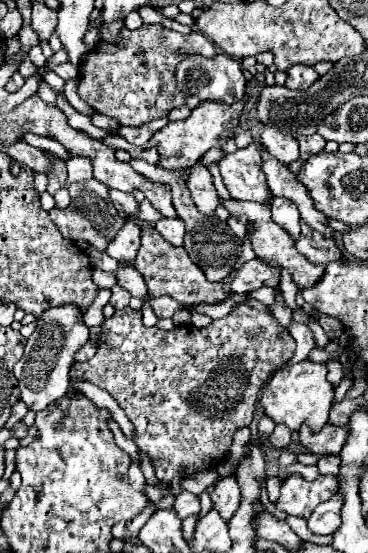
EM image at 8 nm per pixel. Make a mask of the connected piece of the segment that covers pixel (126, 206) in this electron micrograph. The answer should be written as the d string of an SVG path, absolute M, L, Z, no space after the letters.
M110 190L110 198L112 198L112 202L114 202L114 206L116 206L118 212L124 210L124 212L130 216L130 214L136 214L136 212L140 210L140 204L138 204L138 202L134 200L134 196L128 194L128 192Z

